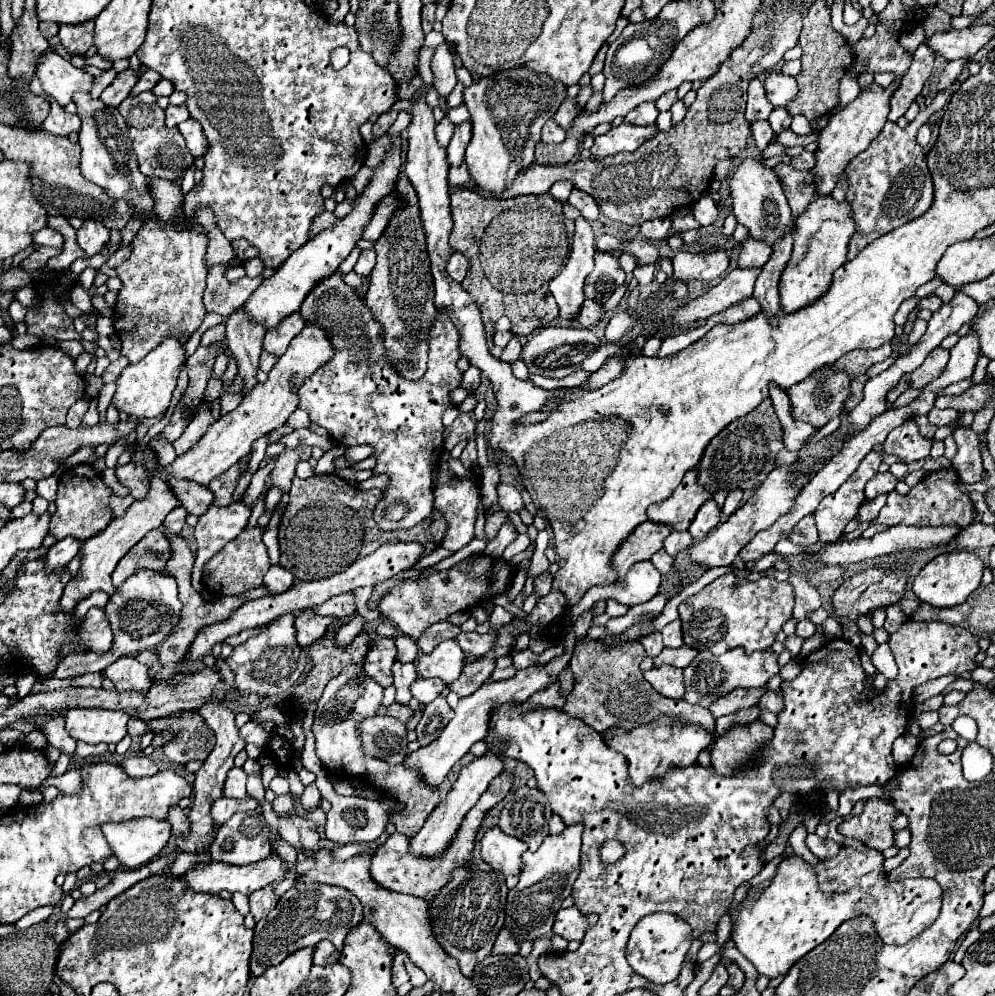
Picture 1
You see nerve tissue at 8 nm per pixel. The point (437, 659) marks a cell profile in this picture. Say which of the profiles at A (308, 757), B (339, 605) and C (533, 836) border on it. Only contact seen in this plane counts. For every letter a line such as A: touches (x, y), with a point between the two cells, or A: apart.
A: apart
B: apart
C: apart

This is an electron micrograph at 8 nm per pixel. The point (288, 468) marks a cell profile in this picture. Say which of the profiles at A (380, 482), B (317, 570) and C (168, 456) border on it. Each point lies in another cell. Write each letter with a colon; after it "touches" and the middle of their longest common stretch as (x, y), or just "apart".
A: apart
B: touches (290, 484)
C: apart

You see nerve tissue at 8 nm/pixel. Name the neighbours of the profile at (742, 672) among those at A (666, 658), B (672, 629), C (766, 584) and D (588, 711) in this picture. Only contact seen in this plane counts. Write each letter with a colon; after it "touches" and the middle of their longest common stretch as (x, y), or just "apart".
A: touches (692, 660)
B: apart
C: touches (734, 648)
D: touches (694, 703)

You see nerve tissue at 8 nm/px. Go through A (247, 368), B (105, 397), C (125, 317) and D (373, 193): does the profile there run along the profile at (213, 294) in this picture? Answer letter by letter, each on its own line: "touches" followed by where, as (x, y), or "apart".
A: touches (233, 312)
B: apart
C: touches (204, 290)
D: touches (250, 294)

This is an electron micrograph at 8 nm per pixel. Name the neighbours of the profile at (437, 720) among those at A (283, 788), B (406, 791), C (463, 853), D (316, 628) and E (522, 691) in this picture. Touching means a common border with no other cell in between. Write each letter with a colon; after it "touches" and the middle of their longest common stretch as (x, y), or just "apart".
A: apart
B: apart
C: apart
D: apart
E: touches (440, 732)

